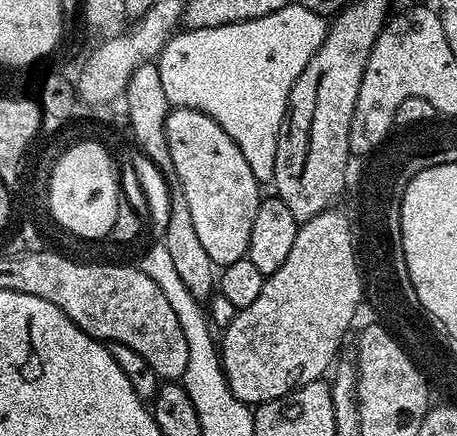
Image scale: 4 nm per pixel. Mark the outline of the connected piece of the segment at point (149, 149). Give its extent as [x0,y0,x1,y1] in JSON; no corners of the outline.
[122,61,216,300]

